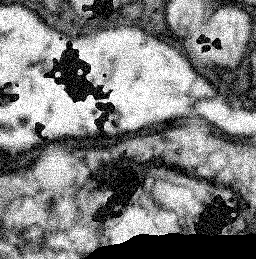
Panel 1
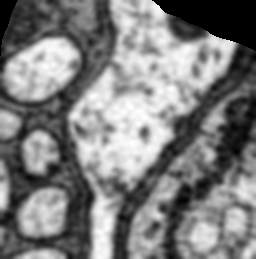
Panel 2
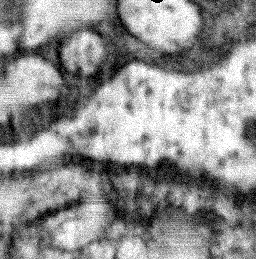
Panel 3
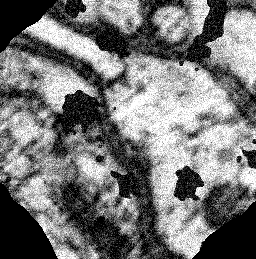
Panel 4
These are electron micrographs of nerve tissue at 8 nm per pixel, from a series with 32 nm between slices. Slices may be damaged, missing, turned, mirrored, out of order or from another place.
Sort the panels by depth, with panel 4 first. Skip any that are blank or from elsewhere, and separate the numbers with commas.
4, 2, 3, 1

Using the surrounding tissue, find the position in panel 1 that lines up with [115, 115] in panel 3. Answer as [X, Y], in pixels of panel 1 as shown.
[154, 80]

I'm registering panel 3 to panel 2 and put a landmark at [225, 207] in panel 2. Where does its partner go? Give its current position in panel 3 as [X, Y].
[108, 240]

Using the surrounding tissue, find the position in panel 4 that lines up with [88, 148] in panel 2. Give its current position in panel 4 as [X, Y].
[158, 70]

